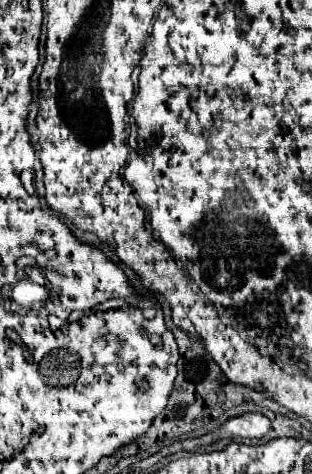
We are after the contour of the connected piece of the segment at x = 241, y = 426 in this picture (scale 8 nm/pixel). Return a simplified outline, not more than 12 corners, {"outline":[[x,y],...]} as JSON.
{"outline":[[263,414],[227,420],[213,434],[221,438],[263,438],[271,422]]}

